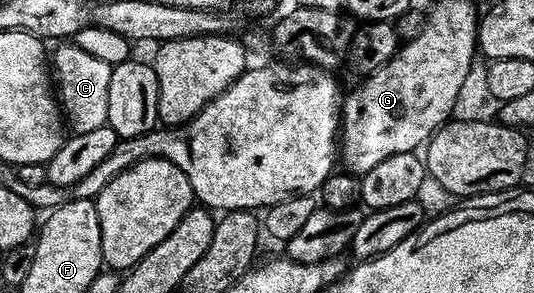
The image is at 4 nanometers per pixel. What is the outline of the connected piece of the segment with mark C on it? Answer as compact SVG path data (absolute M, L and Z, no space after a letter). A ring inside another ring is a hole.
M67 40L59 46L49 58L49 66L53 71L53 86L57 91L57 101L61 113L71 134L93 132L93 128L107 125L109 116L109 80L111 66L105 60L97 60L89 52L77 48L74 41Z

